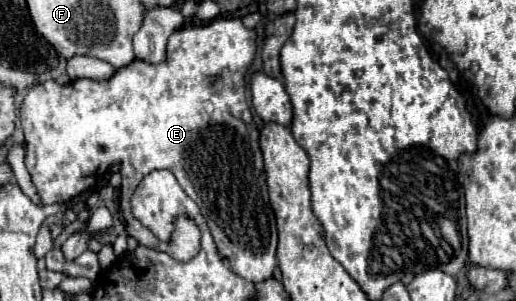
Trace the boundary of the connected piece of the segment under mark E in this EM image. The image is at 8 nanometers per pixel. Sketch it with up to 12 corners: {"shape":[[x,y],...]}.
{"shape":[[256,30],[172,32],[166,60],[46,80],[20,104],[44,204],[120,164],[170,170],[218,254],[274,276],[246,102]]}

